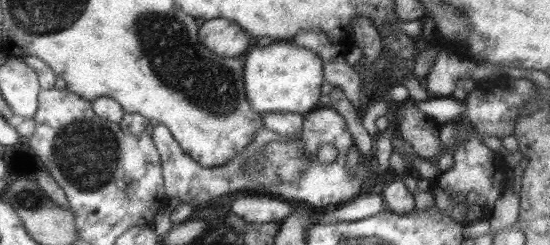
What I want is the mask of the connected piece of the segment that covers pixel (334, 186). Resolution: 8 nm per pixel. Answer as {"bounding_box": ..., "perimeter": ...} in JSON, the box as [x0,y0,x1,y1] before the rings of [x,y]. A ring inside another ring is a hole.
{"bounding_box":[151,106,367,208],"perimeter":[[[318,106],[314,111],[302,114],[303,121],[299,136],[286,138],[272,132],[268,127],[260,127],[260,142],[247,142],[243,149],[232,158],[226,159],[220,166],[200,166],[192,160],[174,140],[170,131],[158,123],[153,126],[151,139],[157,148],[161,158],[161,175],[163,187],[167,199],[178,198],[182,203],[189,204],[192,208],[200,203],[206,203],[213,198],[230,194],[238,190],[266,191],[276,198],[288,202],[305,203],[309,207],[335,207],[358,195],[361,179],[366,175],[367,167],[364,167],[364,159],[355,166],[353,172],[345,170],[345,160],[349,149],[353,146],[352,137],[346,128],[346,122],[335,109],[329,106]]]}

